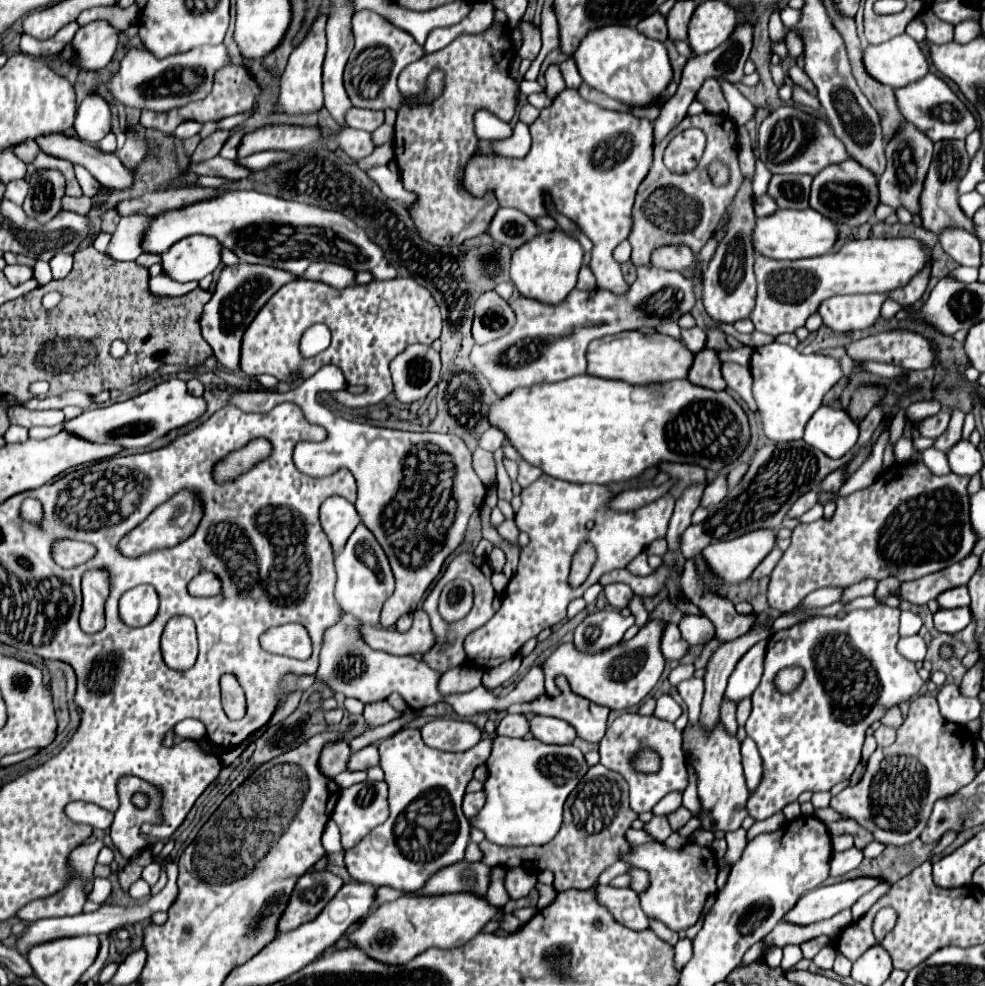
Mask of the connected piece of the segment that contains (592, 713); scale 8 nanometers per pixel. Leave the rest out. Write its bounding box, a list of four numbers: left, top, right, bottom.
[508,676,608,742]

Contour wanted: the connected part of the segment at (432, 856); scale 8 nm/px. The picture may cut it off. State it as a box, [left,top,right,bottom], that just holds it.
[344,728,492,892]

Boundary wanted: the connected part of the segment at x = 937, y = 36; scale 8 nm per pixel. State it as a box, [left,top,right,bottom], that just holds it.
[920,10,954,44]

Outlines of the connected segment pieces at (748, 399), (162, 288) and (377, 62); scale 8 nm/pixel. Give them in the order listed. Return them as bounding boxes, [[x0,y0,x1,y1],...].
[[722,364,756,412],[148,274,198,298],[344,10,444,110]]

